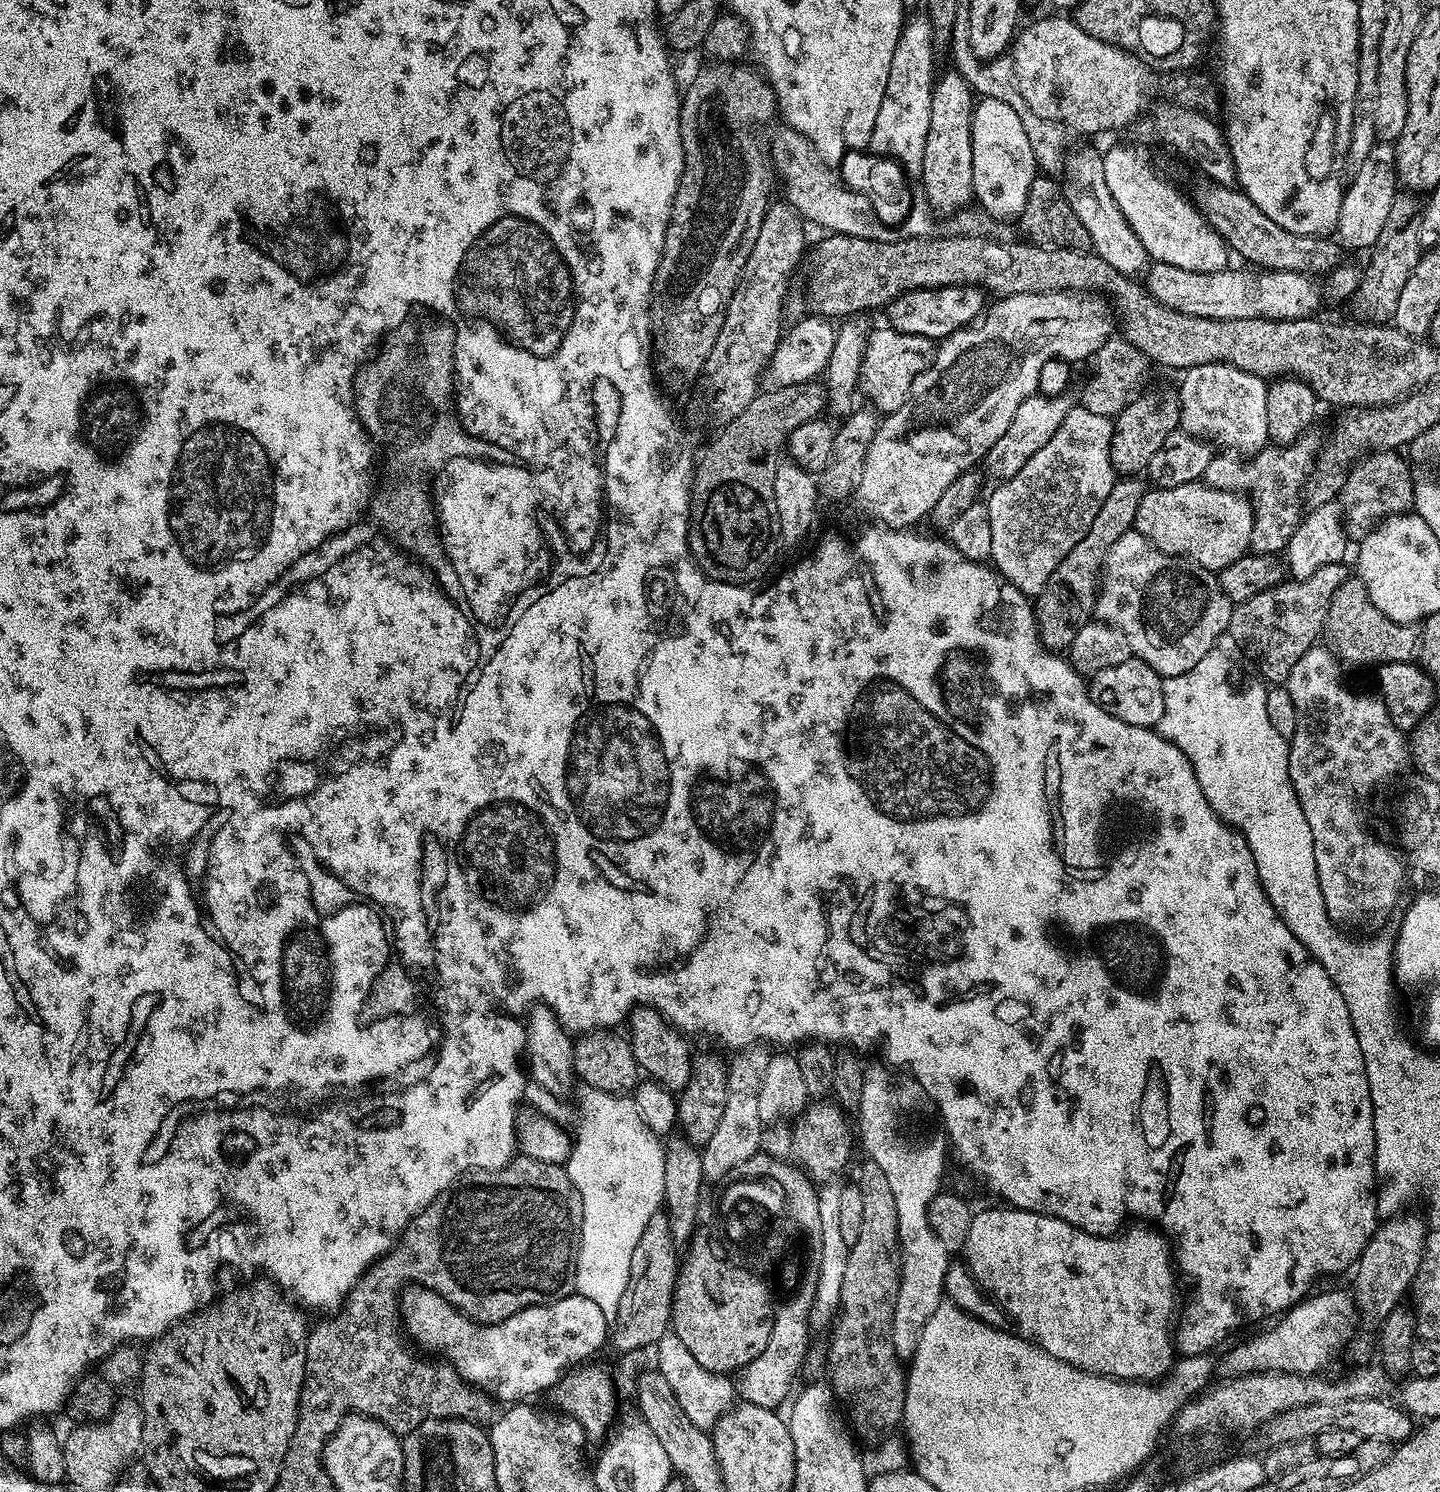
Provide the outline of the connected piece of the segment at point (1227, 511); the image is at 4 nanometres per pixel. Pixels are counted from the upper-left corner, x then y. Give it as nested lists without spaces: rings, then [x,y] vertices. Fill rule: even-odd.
[[[1200,482],[1143,494],[1137,499],[1131,527],[1160,556],[1185,561],[1200,570],[1219,570],[1245,551],[1250,520],[1227,495],[1214,493]]]

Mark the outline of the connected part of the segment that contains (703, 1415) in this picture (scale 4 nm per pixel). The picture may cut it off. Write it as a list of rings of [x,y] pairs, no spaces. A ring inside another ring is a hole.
[[[665,1334],[655,1341],[656,1363],[654,1368],[666,1380],[676,1406],[696,1428],[709,1429],[728,1410],[734,1400],[733,1381],[727,1375],[717,1374],[698,1366],[694,1354],[682,1346],[675,1334]]]

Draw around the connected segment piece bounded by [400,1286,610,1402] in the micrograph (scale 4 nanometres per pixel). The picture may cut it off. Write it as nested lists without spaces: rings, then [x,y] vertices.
[[[418,1286],[403,1289],[400,1305],[410,1320],[411,1332],[416,1333],[417,1340],[423,1340],[424,1344],[438,1349],[443,1359],[453,1363],[455,1375],[465,1384],[479,1389],[482,1393],[492,1396],[494,1394],[500,1400],[508,1400],[504,1402],[532,1398],[528,1396],[542,1391],[543,1388],[551,1389],[565,1369],[577,1362],[585,1361],[582,1359],[592,1355],[603,1340],[605,1343],[610,1330],[604,1312],[590,1299],[577,1294],[564,1294],[549,1300],[546,1304],[534,1304],[531,1308],[523,1308],[521,1312],[510,1314],[496,1324],[478,1324],[456,1311],[437,1293]]]

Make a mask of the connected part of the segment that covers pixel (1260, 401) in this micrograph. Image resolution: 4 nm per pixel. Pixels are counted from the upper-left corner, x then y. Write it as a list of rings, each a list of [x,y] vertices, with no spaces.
[[[1221,364],[1195,365],[1181,376],[1184,377],[1180,380],[1180,389],[1174,392],[1179,431],[1210,448],[1212,444],[1213,453],[1236,454],[1246,461],[1252,460],[1261,449],[1269,445],[1266,430],[1266,398],[1270,384],[1267,379]]]

